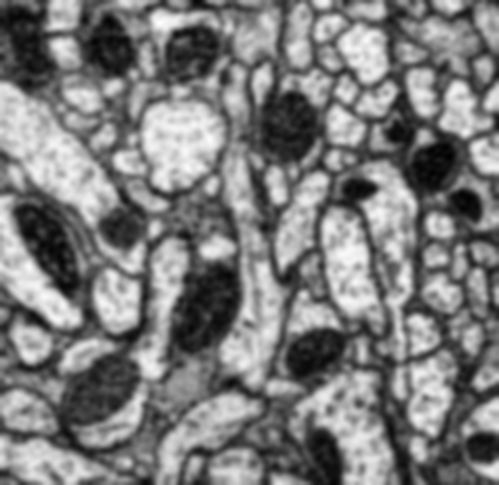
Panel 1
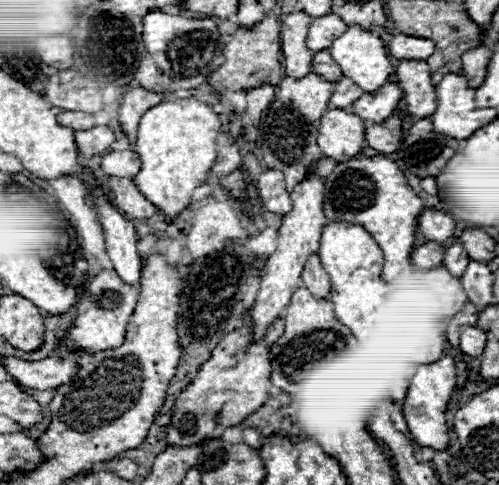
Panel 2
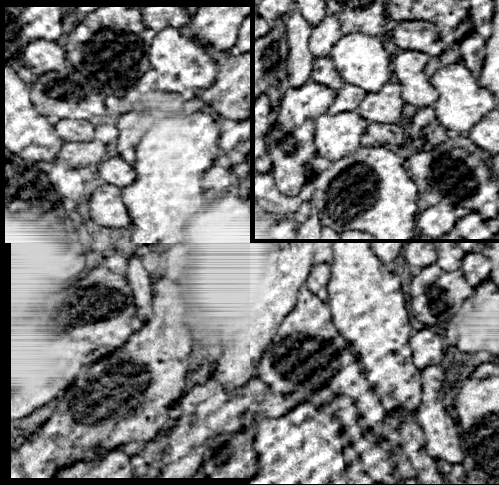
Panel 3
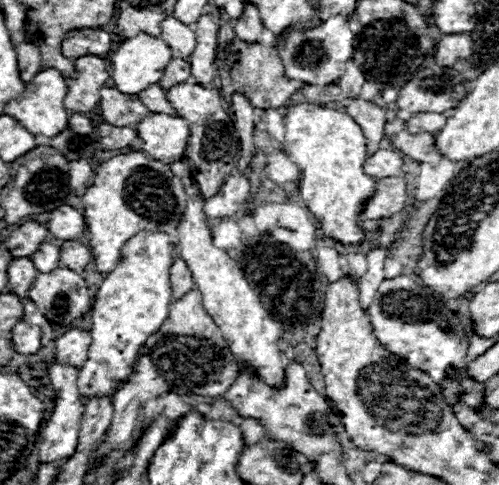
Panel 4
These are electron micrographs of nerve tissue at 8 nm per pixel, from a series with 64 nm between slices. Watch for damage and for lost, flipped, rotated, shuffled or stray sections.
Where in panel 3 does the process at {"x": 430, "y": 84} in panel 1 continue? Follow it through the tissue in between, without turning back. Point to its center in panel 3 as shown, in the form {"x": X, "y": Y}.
{"x": 409, "y": 67}

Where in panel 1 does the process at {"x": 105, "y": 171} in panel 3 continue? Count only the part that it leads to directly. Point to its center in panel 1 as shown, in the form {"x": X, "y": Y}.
{"x": 130, "y": 163}

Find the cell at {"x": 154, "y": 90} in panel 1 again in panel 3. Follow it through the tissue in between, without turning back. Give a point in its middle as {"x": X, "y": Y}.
{"x": 131, "y": 127}

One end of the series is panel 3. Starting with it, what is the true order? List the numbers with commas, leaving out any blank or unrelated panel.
3, 4, 2, 1

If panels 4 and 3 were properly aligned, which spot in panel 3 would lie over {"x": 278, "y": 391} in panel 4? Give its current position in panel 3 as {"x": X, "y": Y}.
{"x": 231, "y": 384}

